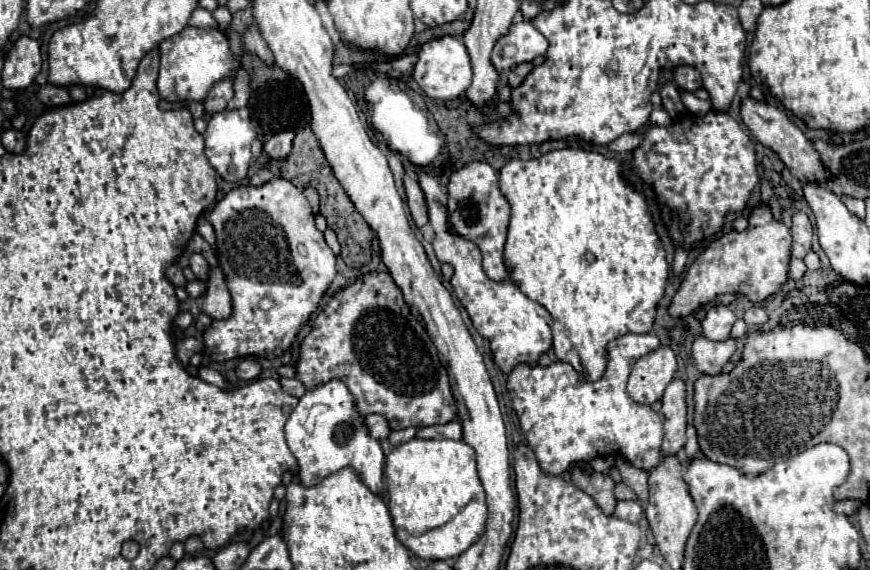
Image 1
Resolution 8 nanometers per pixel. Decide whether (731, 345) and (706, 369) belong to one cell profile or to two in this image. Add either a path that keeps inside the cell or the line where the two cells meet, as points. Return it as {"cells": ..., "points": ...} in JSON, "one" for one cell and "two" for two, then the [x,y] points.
{"cells":"one","points":[[709,370]]}

